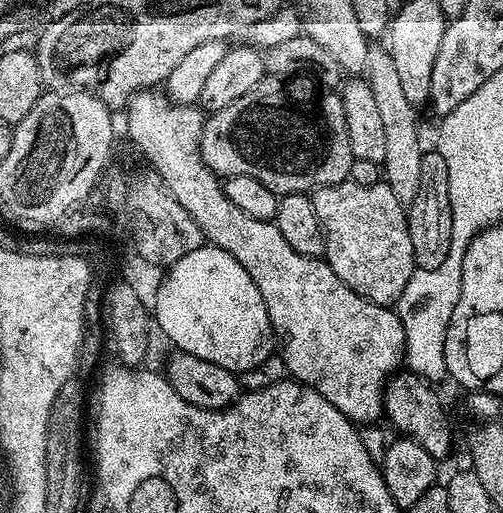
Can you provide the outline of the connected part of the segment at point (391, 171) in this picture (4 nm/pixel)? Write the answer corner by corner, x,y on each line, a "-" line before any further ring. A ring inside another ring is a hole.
375,43
369,48
365,79
369,83
369,91
373,91
373,100
377,103
385,130
382,180
403,206
410,207
417,195
417,187
421,187
421,159
425,152
425,146
419,142
419,121
415,118
417,107
405,96
393,59
382,44

